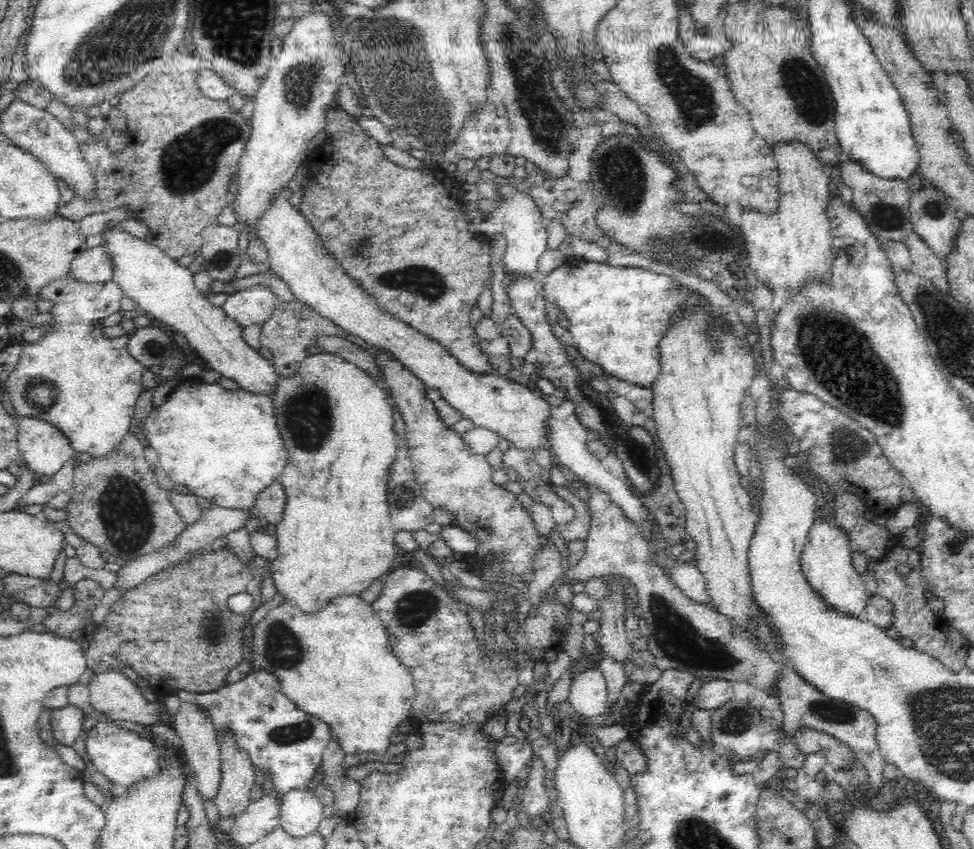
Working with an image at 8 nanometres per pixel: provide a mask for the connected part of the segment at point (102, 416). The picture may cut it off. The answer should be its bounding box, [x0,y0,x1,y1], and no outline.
[7,276,145,459]

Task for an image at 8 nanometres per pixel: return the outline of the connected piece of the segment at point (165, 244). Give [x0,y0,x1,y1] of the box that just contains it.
[60,54,251,260]

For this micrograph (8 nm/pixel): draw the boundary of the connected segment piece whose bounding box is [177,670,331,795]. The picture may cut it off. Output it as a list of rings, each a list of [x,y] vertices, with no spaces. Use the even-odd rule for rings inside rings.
[[[260,670],[251,672],[235,684],[208,693],[178,692],[182,703],[195,704],[212,719],[216,736],[230,734],[253,764],[253,769],[270,776],[278,793],[306,789],[321,770],[324,750],[328,746],[330,726],[300,710],[282,693],[277,678]]]

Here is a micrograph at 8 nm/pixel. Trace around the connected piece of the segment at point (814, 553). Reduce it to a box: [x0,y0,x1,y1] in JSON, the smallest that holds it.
[800,520,869,620]

